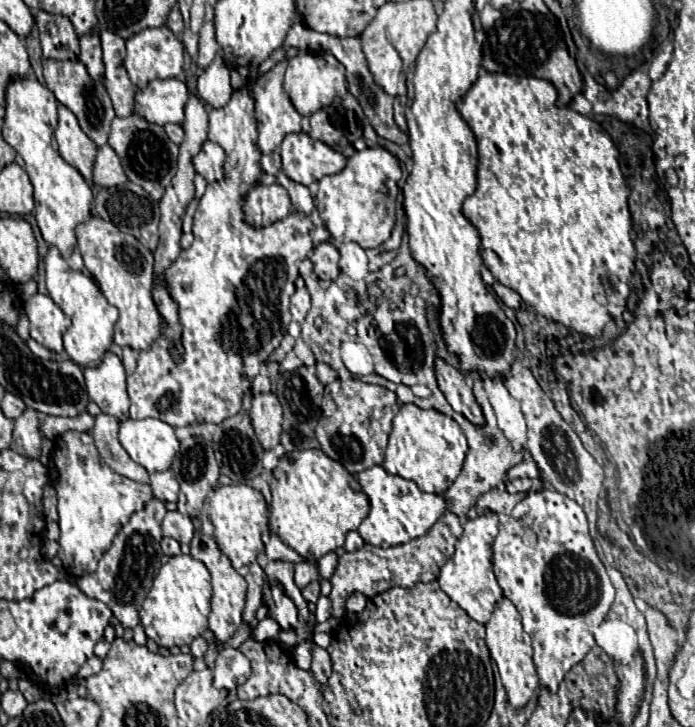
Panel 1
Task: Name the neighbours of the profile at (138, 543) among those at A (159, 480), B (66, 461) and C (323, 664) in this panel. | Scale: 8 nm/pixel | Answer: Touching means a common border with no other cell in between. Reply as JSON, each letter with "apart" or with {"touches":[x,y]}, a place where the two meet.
{"A":{"touches":[159,499]},"B":{"touches":[113,539]},"C":"apart"}

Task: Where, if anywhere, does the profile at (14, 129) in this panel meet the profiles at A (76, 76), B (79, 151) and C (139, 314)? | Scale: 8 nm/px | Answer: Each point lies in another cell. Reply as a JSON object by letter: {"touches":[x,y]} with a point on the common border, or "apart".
{"A":{"touches":[51,91]},"B":{"touches":[60,153]},"C":{"touches":[75,229]}}

